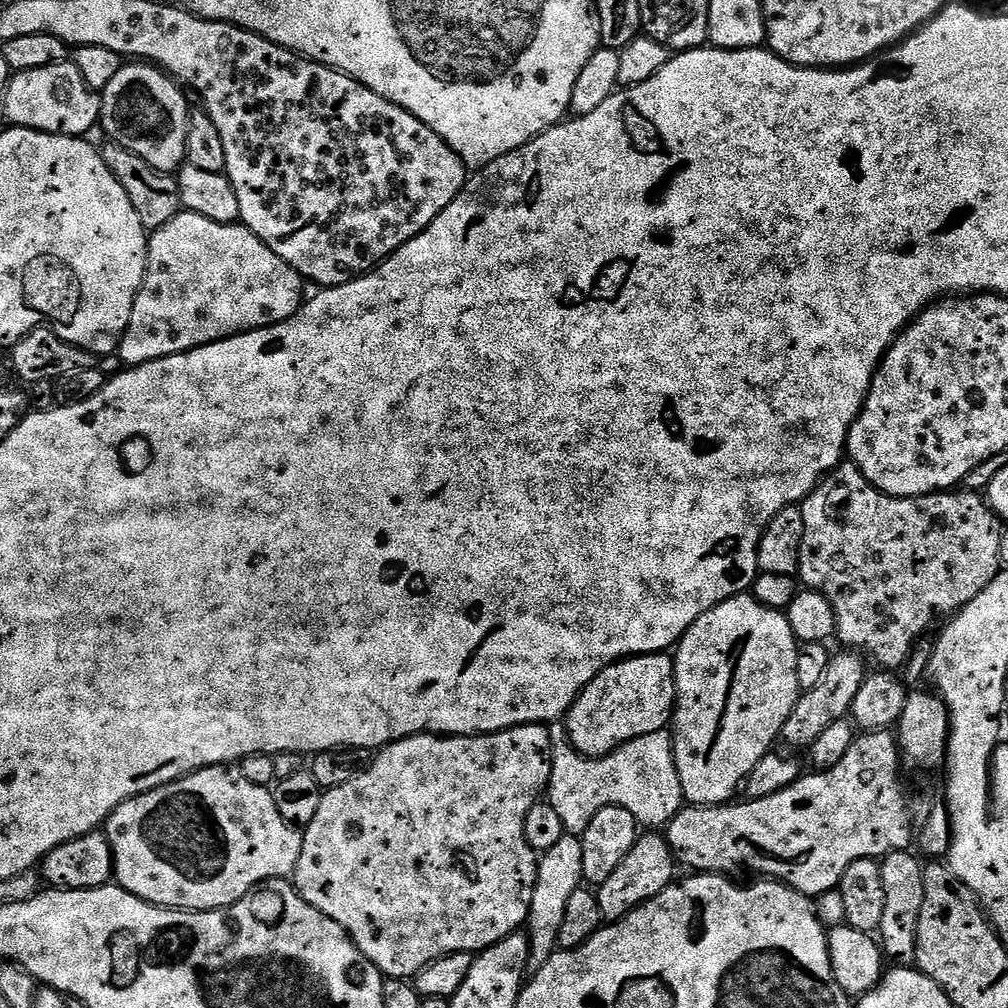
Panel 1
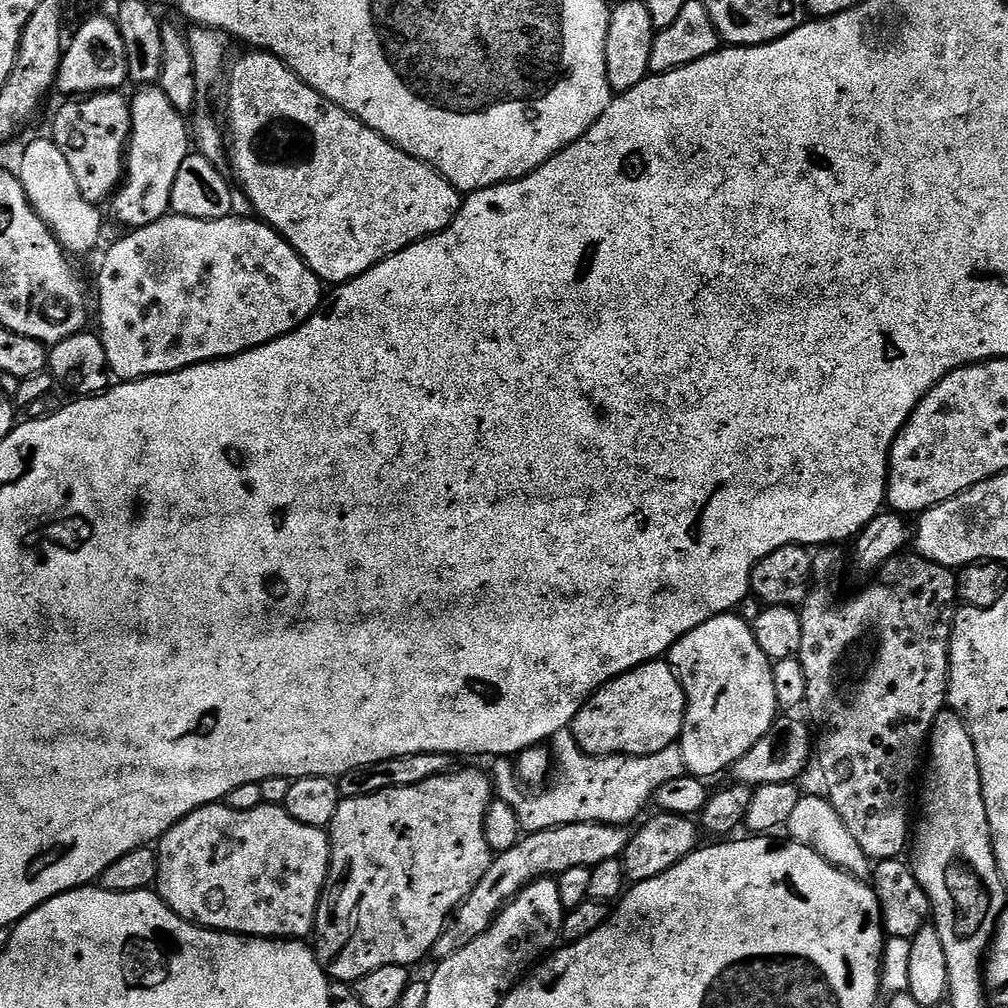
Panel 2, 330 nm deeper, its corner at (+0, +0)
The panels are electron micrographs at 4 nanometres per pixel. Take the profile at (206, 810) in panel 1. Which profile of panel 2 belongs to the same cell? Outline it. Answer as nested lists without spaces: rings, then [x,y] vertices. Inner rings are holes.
[[[221,802],[219,804],[208,804],[204,808],[194,810],[186,818],[182,818],[182,822],[178,822],[172,829],[166,833],[165,836],[160,837],[158,841],[158,851],[156,854],[158,858],[158,878],[154,885],[155,891],[160,895],[165,902],[168,903],[168,908],[174,910],[174,914],[178,914],[184,920],[189,920],[191,924],[199,924],[202,928],[210,928],[214,932],[234,932],[237,936],[250,936],[253,938],[308,938],[313,935],[316,926],[316,915],[318,914],[318,902],[320,895],[324,889],[324,883],[328,877],[328,867],[330,866],[330,858],[332,857],[332,841],[329,833],[322,828],[315,828],[314,826],[302,826],[302,822],[294,822],[294,818],[290,818],[290,814],[279,804],[260,804],[254,810],[230,810],[227,803]]]

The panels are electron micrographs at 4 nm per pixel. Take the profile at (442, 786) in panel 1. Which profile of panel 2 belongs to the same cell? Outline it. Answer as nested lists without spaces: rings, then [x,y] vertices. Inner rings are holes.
[[[472,768],[453,770],[445,776],[428,778],[426,782],[420,782],[418,786],[402,786],[394,790],[382,790],[378,794],[370,794],[362,798],[341,799],[338,806],[338,814],[334,814],[334,822],[330,825],[330,839],[332,841],[332,857],[328,867],[328,877],[324,883],[324,889],[318,902],[318,914],[314,929],[314,951],[317,960],[324,967],[324,971],[336,982],[355,982],[362,979],[366,974],[374,970],[382,970],[382,966],[402,964],[413,966],[424,955],[431,953],[436,947],[438,938],[443,934],[446,921],[459,908],[461,902],[468,897],[482,882],[486,870],[492,864],[494,853],[486,842],[486,830],[484,819],[486,812],[494,799],[494,785],[489,773],[475,772]]]

